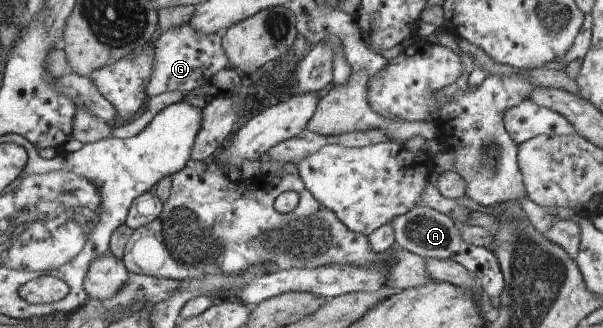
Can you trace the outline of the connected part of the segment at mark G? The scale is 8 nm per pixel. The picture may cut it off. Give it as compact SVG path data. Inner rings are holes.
M190 22L160 33L156 44L156 63L154 74L147 87L152 96L179 90L184 94L197 89L215 76L216 72L229 67L229 60L223 50L222 33L201 34L191 26Z

